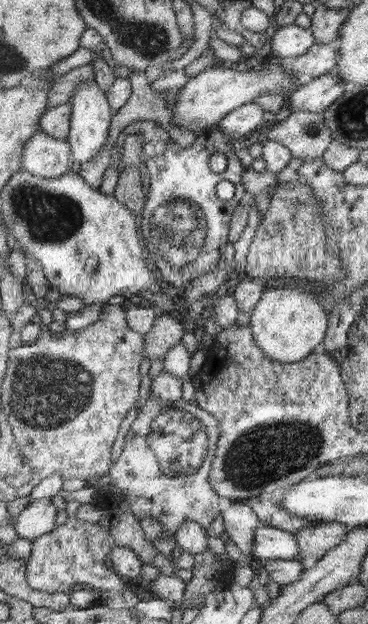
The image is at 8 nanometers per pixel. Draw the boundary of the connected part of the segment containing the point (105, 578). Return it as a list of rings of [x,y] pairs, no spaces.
[[[76,517],[68,518],[66,523],[57,525],[50,534],[44,534],[31,542],[31,555],[27,558],[27,581],[34,590],[42,592],[70,592],[77,587],[87,587],[104,591],[120,592],[129,589],[122,577],[107,565],[109,552],[115,541],[108,530],[94,523],[94,528],[84,528]]]

